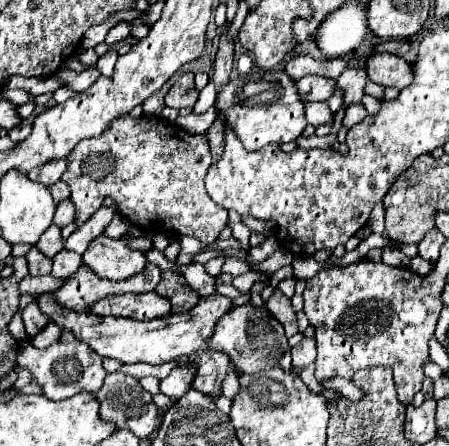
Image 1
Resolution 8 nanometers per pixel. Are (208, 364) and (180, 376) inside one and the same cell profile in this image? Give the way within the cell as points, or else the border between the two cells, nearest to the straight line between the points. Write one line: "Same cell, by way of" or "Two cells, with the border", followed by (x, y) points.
Two cells, with the border (192, 388), (192, 384), (195, 380), (195, 375), (198, 374), (198, 368), (196, 363)

